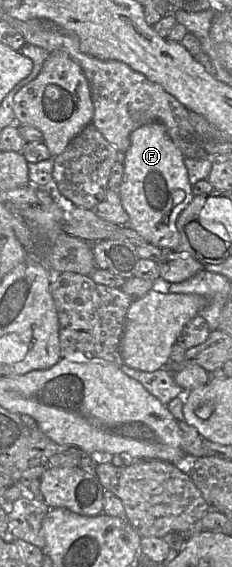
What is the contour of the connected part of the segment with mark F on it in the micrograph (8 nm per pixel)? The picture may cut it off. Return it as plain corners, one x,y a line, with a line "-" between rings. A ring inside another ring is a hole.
159,122
138,127
131,133
130,140
130,147
124,153
124,180
119,192
129,215
128,226
148,243
165,251
176,251
180,242
176,221
194,197
185,156

